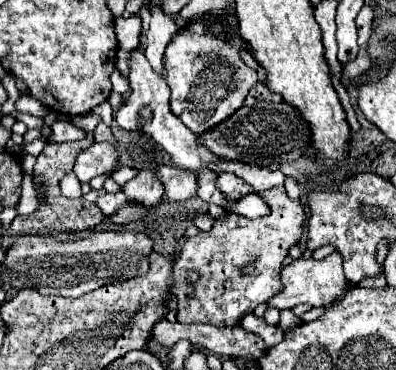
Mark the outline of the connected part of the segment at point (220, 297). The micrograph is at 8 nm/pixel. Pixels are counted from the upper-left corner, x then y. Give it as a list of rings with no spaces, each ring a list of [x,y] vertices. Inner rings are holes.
[[[219,173],[215,185],[229,201],[239,201],[247,193],[257,193],[271,209],[269,215],[259,219],[247,219],[225,209],[225,215],[217,219],[207,233],[199,233],[185,241],[179,261],[173,265],[171,289],[179,301],[177,321],[207,323],[223,329],[237,327],[243,315],[253,313],[259,303],[265,303],[283,289],[279,279],[283,259],[303,237],[307,217],[303,203],[299,199],[291,199],[283,185],[271,187],[267,191],[255,191],[235,173]],[[189,271],[199,275],[197,281],[189,279]]]

